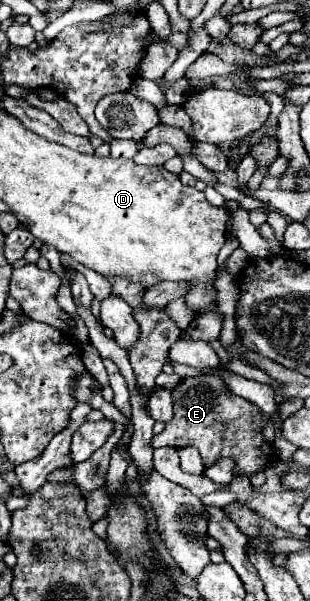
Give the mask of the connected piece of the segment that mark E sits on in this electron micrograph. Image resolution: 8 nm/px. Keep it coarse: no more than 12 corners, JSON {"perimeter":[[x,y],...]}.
{"perimeter":[[215,375],[187,377],[153,447],[197,447],[253,475],[277,461],[269,419]]}

